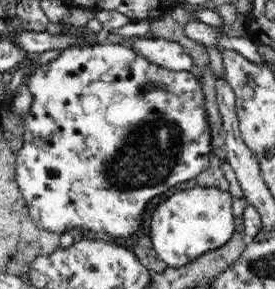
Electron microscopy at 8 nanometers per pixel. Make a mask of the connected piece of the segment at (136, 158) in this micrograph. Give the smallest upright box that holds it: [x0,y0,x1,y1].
[16,42,212,238]

